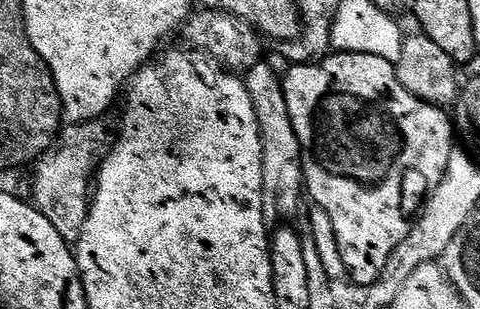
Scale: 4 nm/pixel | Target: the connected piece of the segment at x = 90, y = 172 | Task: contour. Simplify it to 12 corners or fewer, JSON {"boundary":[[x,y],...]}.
{"boundary":[[101,124],[64,126],[33,164],[30,202],[78,243],[105,151]]}

